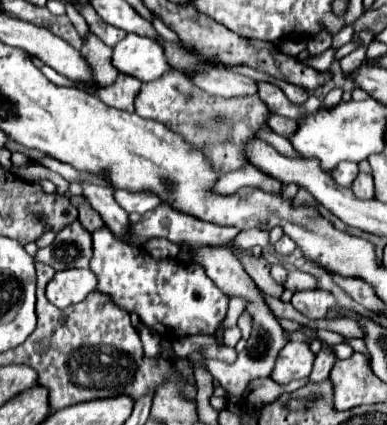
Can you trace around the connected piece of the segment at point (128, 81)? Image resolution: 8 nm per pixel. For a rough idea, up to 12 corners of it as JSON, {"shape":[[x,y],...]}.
{"shape":[[120,73],[98,97],[109,107],[133,113],[140,79]]}

